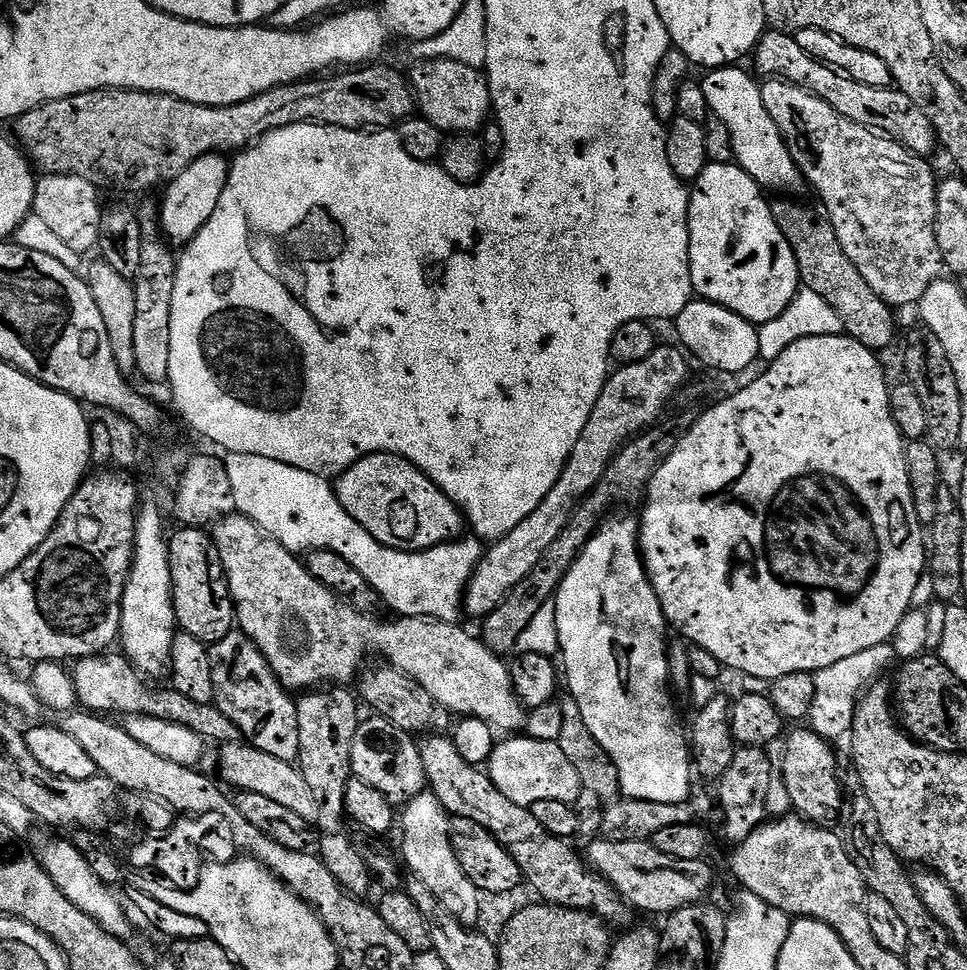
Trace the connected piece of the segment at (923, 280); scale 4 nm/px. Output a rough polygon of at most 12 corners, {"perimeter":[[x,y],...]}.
{"perimeter":[[790,82],[762,102],[866,286],[942,276],[938,176]]}

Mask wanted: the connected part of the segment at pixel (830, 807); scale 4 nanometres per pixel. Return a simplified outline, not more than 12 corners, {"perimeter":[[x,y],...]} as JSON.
{"perimeter":[[787,733],[785,784],[803,819],[835,825],[846,796],[833,745]]}

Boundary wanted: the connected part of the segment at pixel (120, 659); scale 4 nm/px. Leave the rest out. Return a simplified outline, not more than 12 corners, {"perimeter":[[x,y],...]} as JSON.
{"perimeter":[[81,656],[77,701],[93,714],[153,716],[220,746],[241,743],[215,703],[151,688],[127,656]]}

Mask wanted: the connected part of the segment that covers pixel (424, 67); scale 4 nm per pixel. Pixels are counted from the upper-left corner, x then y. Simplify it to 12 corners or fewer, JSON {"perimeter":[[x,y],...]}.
{"perimeter":[[453,60],[410,72],[419,115],[476,134],[493,115],[488,78]]}

